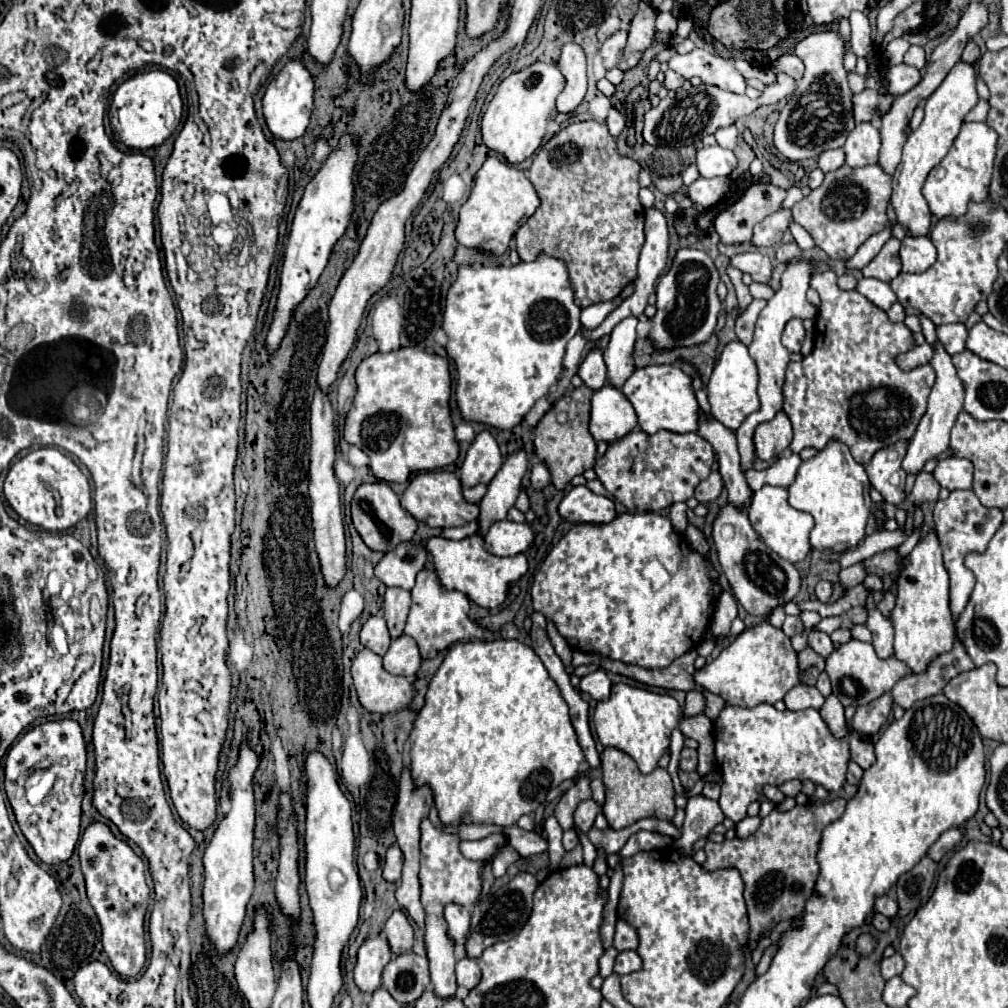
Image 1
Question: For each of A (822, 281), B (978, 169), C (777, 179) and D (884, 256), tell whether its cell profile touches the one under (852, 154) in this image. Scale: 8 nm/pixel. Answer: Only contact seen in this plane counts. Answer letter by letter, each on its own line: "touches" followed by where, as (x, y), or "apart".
A: apart
B: apart
C: apart
D: apart

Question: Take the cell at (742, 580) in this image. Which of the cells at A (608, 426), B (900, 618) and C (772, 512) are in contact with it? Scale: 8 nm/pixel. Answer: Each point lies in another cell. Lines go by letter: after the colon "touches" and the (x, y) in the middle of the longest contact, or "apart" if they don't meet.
A: apart
B: apart
C: touches (764, 542)

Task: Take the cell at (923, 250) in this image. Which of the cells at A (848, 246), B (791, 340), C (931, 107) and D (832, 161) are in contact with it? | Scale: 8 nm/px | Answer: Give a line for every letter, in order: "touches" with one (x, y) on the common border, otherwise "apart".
A: apart
B: apart
C: touches (917, 236)
D: apart

